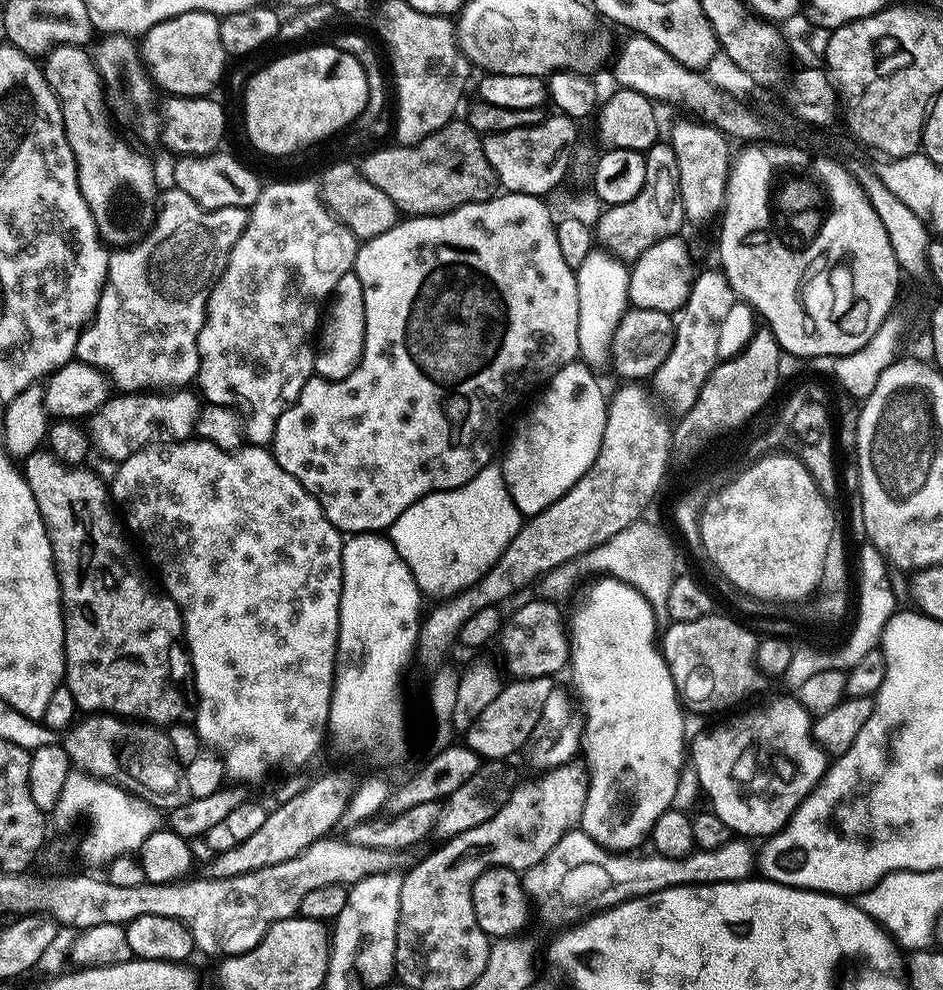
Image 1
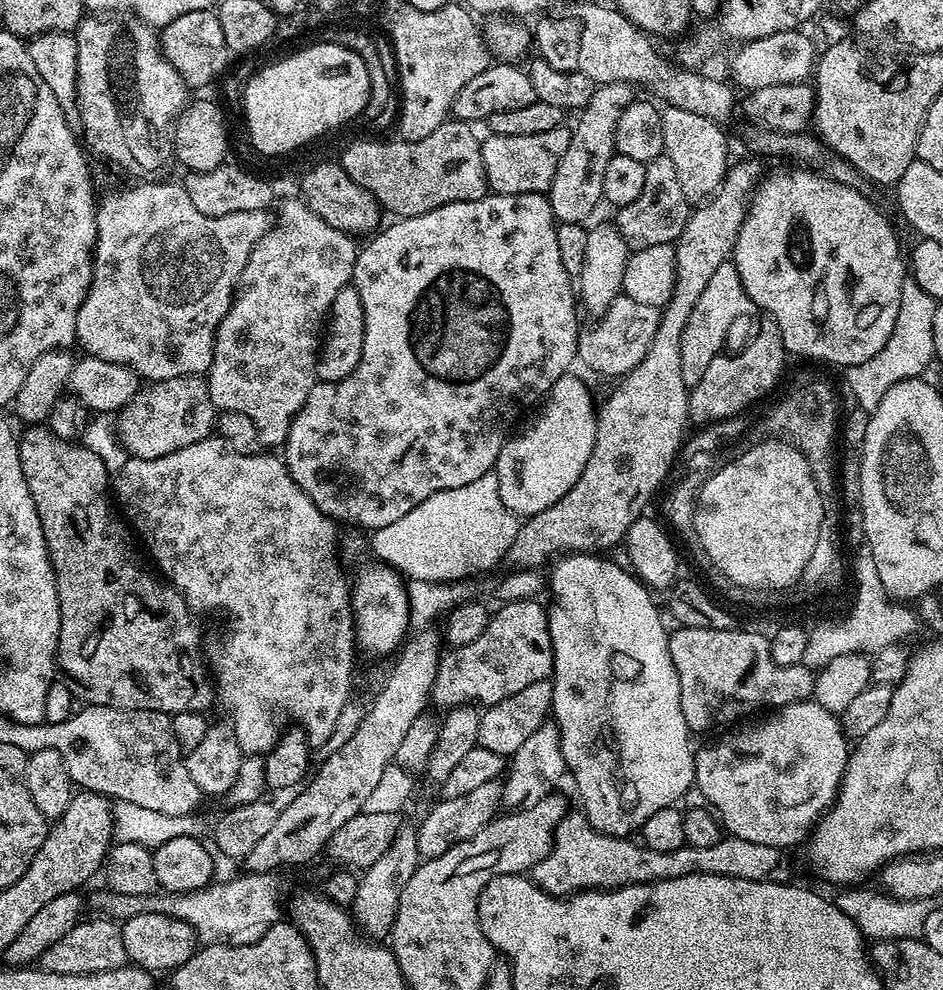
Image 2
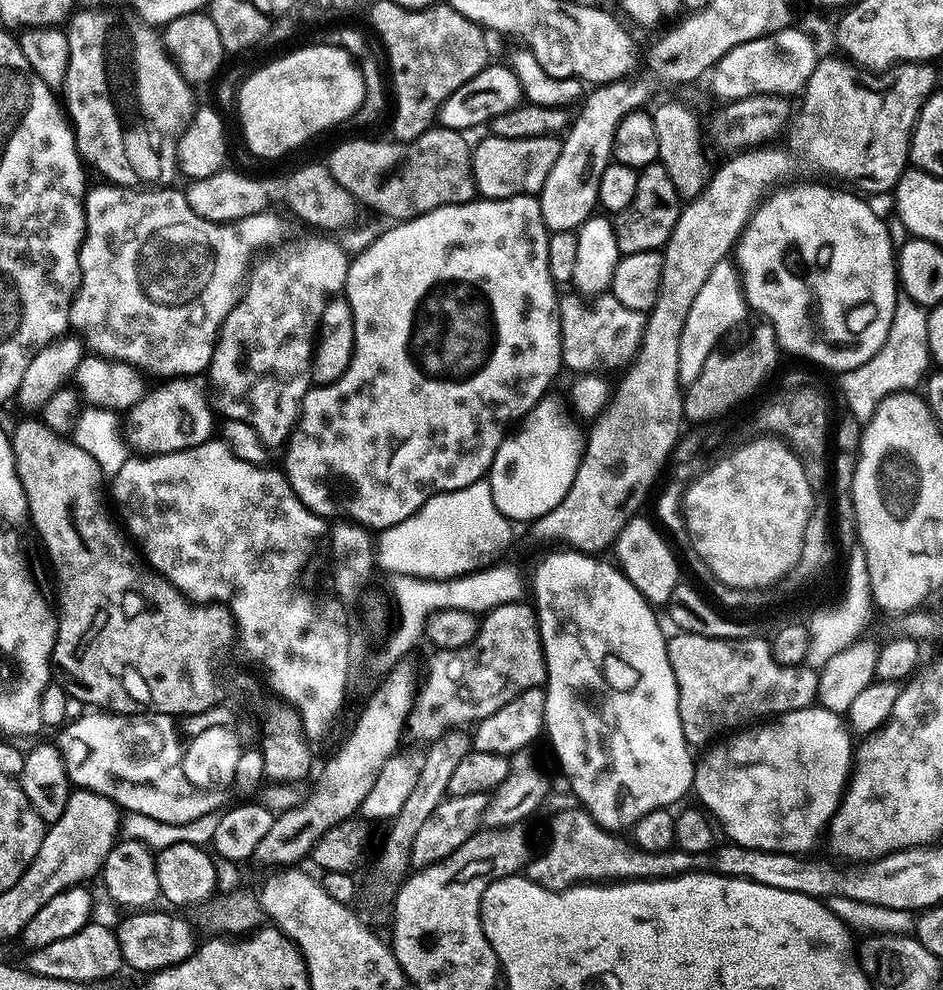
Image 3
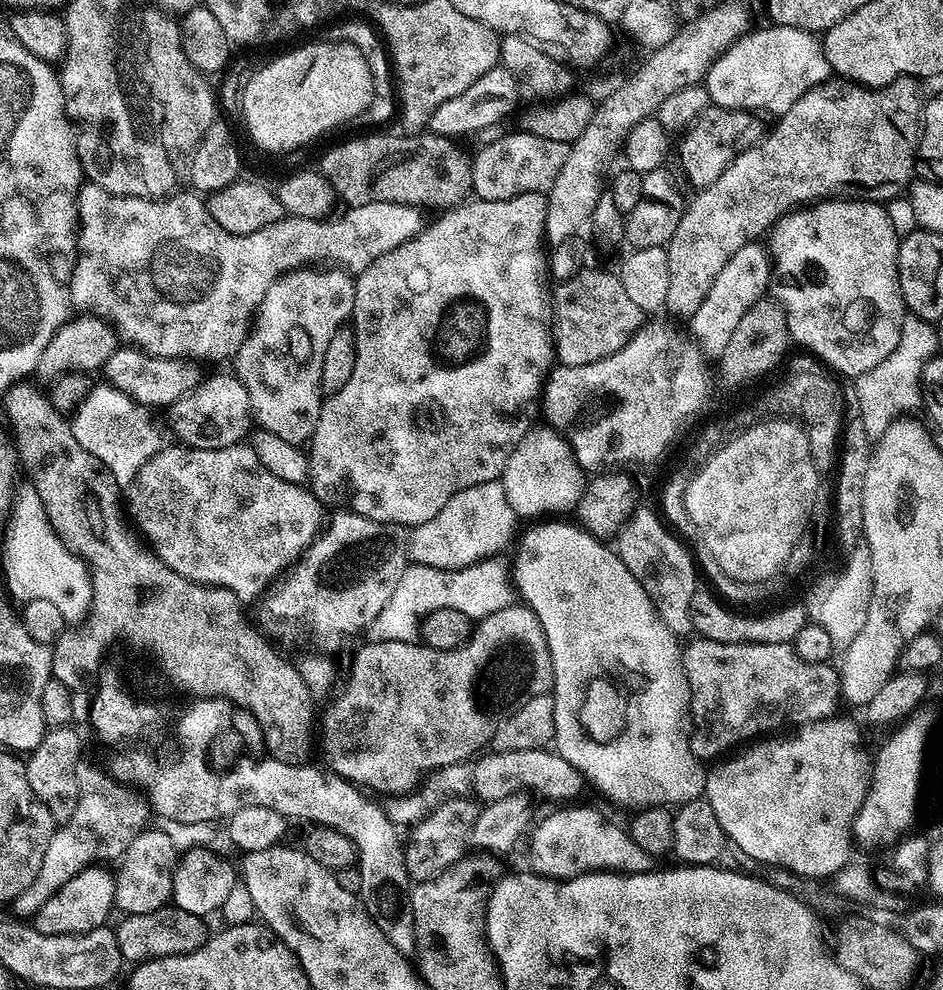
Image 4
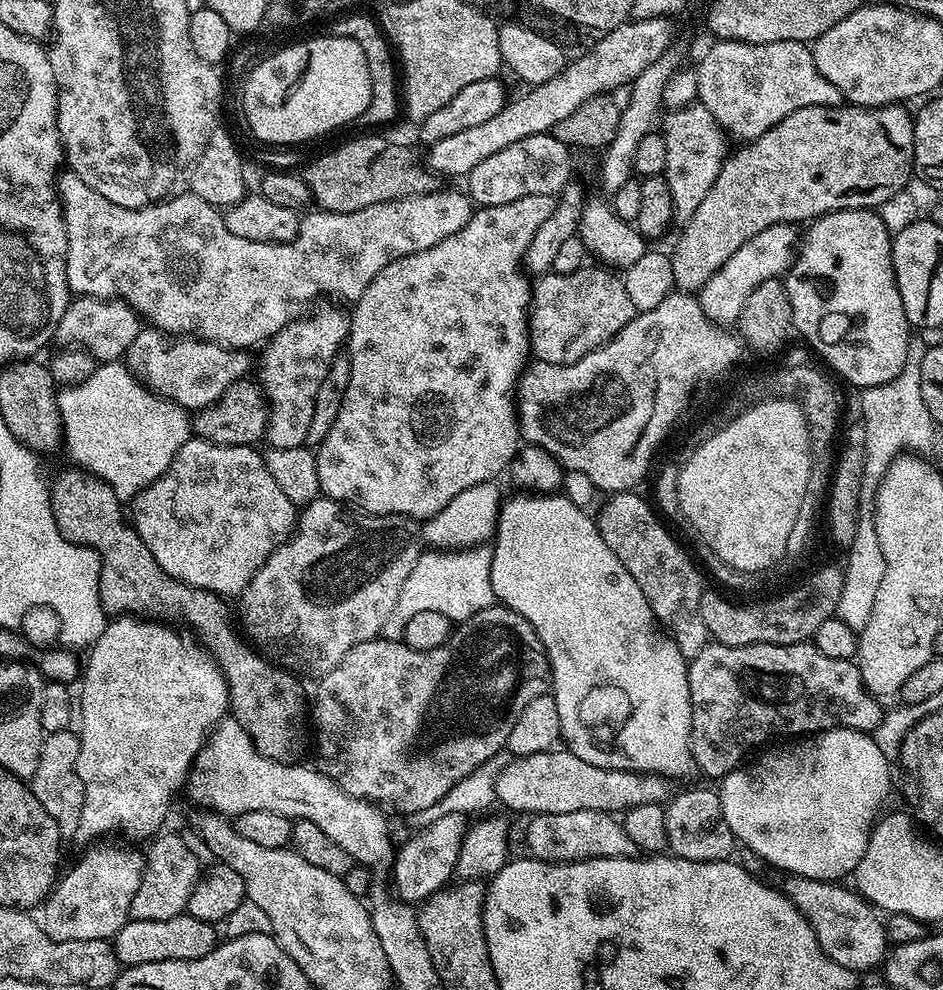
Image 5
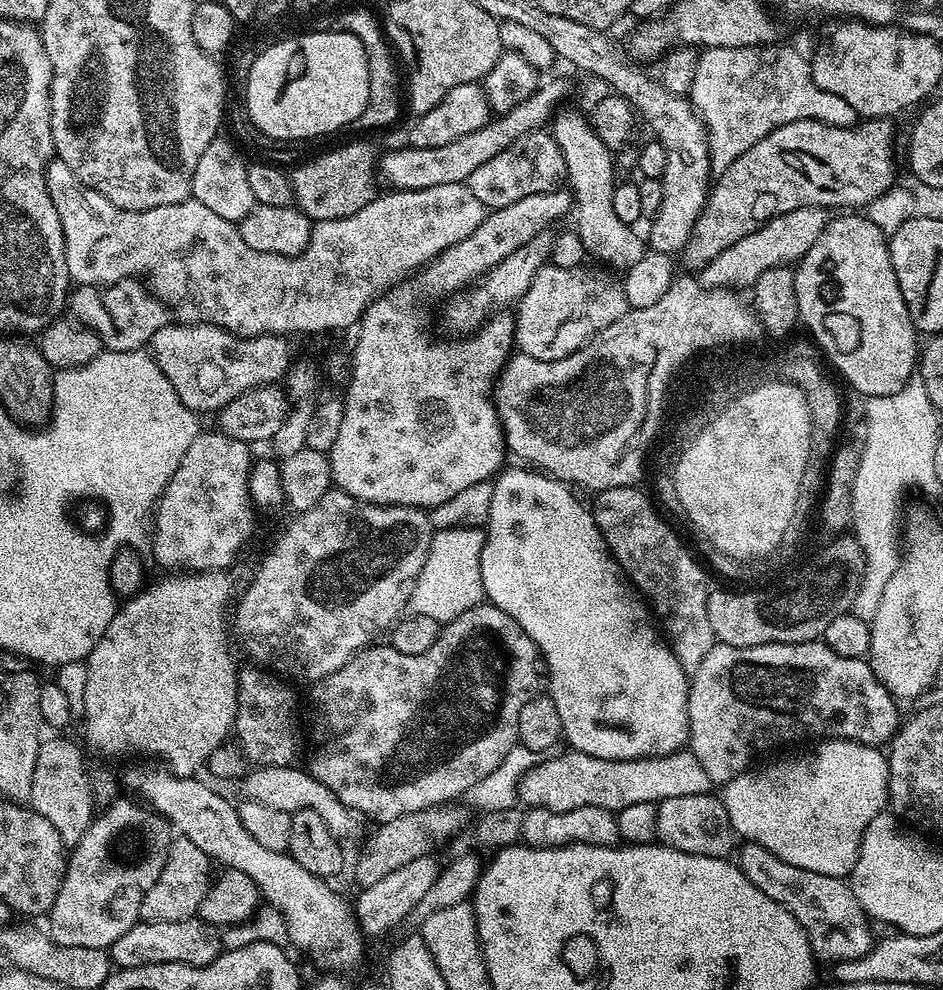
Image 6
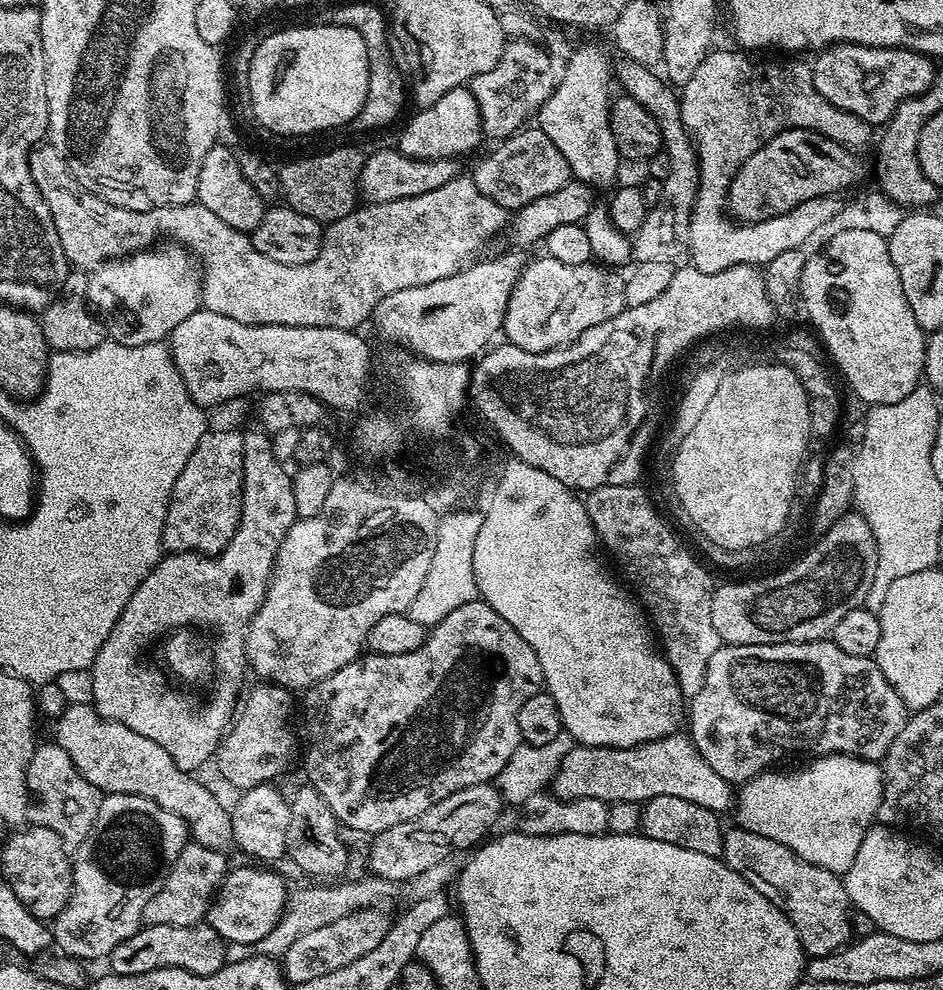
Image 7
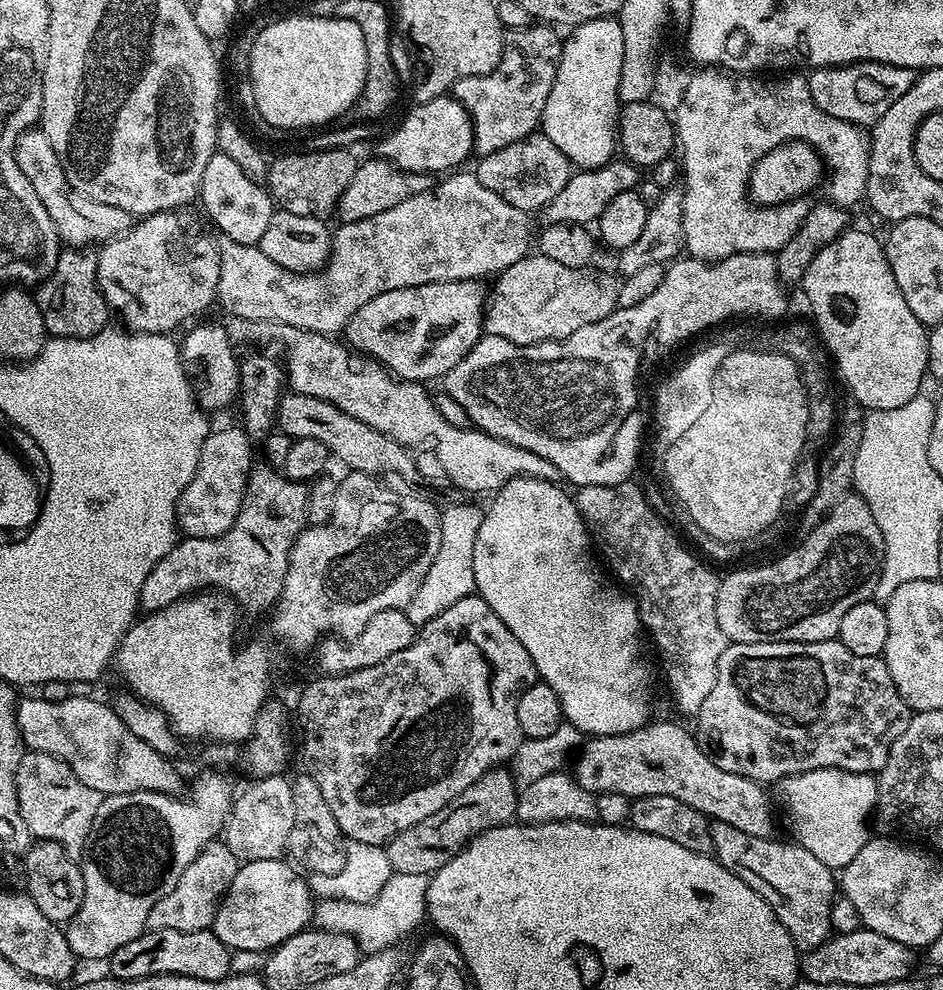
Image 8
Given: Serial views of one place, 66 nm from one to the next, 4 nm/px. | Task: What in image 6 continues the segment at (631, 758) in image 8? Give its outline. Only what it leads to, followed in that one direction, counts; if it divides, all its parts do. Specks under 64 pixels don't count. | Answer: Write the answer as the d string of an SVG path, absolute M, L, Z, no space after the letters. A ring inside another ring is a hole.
M567 750L561 756L541 759L520 780L519 803L528 808L545 808L555 812L598 806L613 814L638 802L659 804L666 798L683 798L686 794L711 793L714 785L706 778L702 762L690 750L668 756L643 756L633 760L594 758L594 754Z

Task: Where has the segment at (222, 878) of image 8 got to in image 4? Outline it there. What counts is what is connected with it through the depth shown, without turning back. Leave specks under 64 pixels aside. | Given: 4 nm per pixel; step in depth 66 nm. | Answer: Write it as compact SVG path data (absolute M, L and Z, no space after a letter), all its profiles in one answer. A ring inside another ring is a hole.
M152 826L140 832L118 861L120 872L116 908L122 910L124 916L133 916L154 914L154 910L169 907L172 899L172 872L176 868L177 859L176 844L162 829Z

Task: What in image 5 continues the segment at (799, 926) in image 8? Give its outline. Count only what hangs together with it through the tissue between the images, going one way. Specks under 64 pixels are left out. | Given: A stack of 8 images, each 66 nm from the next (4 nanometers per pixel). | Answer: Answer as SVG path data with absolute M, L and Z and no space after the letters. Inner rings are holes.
M791 874L785 875L783 879L783 895L804 915L806 922L810 922L814 938L818 938L818 946L822 946L824 953L838 962L838 966L863 974L883 965L890 951L890 943L884 933L885 921L859 892L851 887L843 888L843 883L830 880L815 880Z

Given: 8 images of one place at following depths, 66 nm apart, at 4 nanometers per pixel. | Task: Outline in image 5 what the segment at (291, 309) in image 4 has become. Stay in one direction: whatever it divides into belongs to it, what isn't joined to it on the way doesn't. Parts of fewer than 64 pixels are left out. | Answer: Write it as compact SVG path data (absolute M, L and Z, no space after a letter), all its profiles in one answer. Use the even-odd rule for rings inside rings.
M316 312L293 320L263 345L258 383L268 402L266 440L273 448L298 447L304 444L314 418L314 398L326 370L341 353L348 338L350 316L345 312Z

